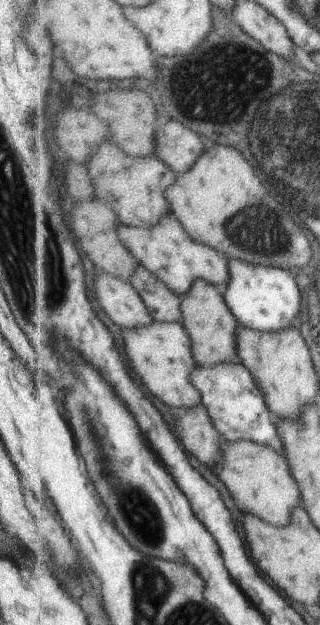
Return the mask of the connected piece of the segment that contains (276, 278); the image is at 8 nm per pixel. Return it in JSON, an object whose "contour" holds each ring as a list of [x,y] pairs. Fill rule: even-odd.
{"contour":[[[232,258],[229,264],[230,283],[222,290],[239,324],[263,332],[297,327],[294,320],[297,320],[301,312],[301,292],[294,272],[275,265],[253,264],[240,258]]]}

